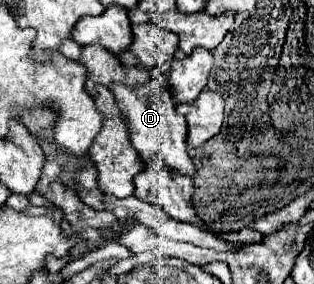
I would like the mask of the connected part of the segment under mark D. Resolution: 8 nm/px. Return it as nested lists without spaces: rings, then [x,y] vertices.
[[[150,79],[148,85],[142,85],[140,89],[128,89],[126,85],[110,85],[110,91],[116,97],[116,103],[130,131],[130,141],[138,151],[140,159],[152,161],[156,155],[160,155],[168,171],[194,179],[196,167],[186,151],[186,121],[176,113],[170,89],[158,79]]]

